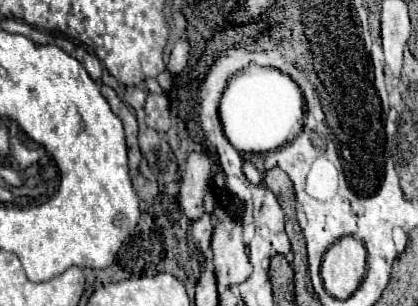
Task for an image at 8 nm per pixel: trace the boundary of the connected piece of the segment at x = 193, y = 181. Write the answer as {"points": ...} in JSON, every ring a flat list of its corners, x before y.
{"points":[[205,151,191,153,187,159,187,169,183,173,183,185,180,185,178,203,183,213,197,221,205,209,203,209,203,195,209,191,209,179,211,179,211,159]]}

